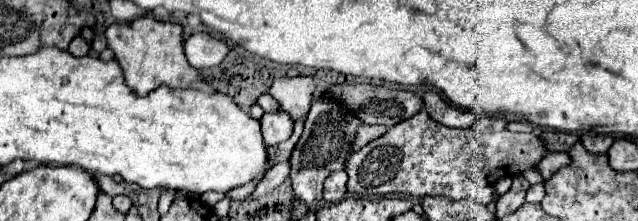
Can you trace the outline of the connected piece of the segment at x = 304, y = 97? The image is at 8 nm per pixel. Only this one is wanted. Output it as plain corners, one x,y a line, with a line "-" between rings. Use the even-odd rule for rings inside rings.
310,76
296,78
278,78
270,88
270,96
276,98
284,112
290,114
292,120
302,120
310,112
314,82

